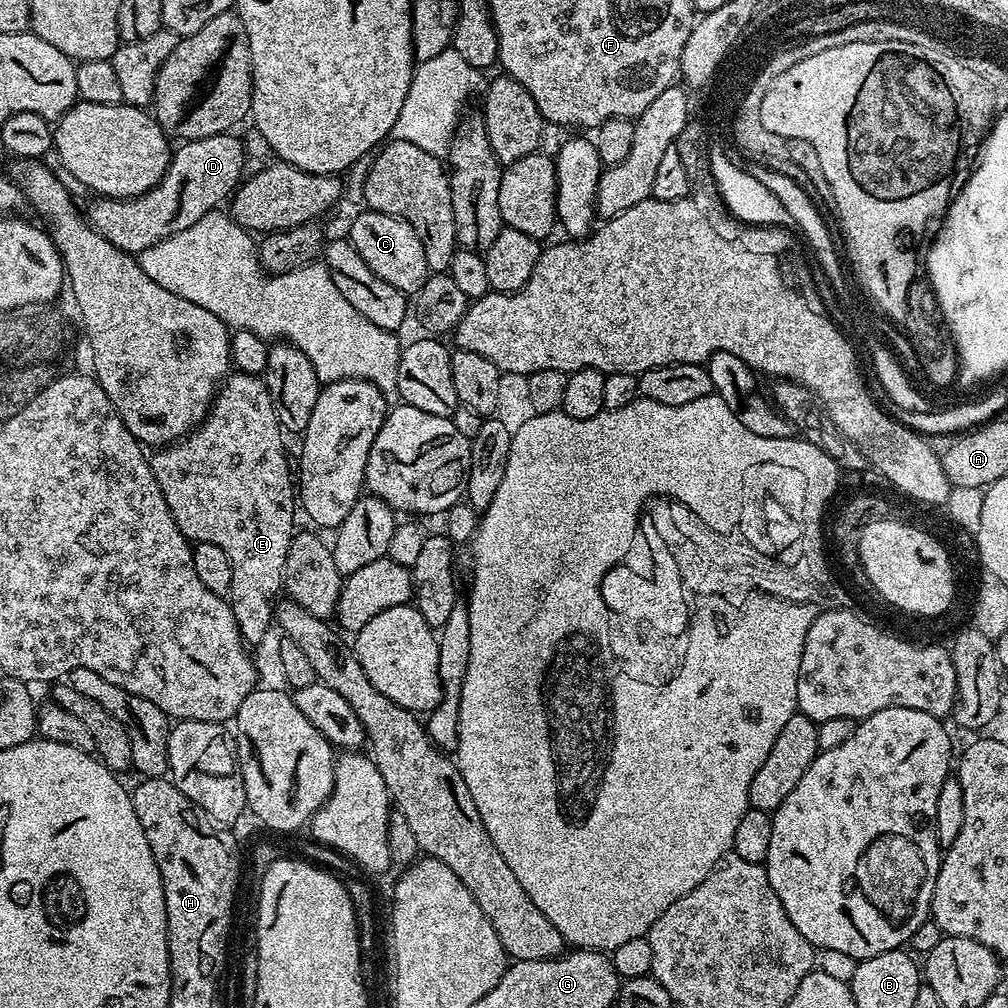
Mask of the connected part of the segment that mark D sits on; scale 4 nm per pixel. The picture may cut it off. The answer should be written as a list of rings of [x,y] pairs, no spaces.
[[[232,132],[214,134],[210,138],[185,140],[173,151],[172,160],[168,163],[166,174],[150,190],[141,196],[132,196],[128,200],[111,198],[93,199],[93,204],[86,208],[86,219],[106,242],[114,242],[122,251],[129,254],[145,252],[150,246],[178,234],[178,230],[186,230],[186,226],[194,226],[198,218],[206,218],[206,214],[217,211],[220,204],[229,199],[240,187],[244,172],[244,144]]]

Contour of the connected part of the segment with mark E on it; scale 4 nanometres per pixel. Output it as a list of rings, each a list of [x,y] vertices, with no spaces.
[[[233,371],[220,384],[216,395],[212,397],[210,411],[204,416],[203,423],[195,430],[189,432],[188,435],[181,436],[179,440],[153,451],[156,453],[151,453],[150,456],[152,473],[162,490],[162,498],[166,498],[166,506],[170,506],[170,514],[174,518],[174,522],[181,534],[189,542],[214,542],[214,546],[219,546],[225,552],[226,558],[230,558],[230,566],[232,567],[232,597],[230,600],[232,613],[236,619],[240,636],[244,639],[245,645],[248,646],[262,643],[268,636],[268,627],[273,627],[274,601],[282,592],[286,558],[290,554],[290,542],[294,535],[294,529],[297,527],[295,524],[296,514],[298,515],[298,488],[294,483],[293,469],[292,472],[288,469],[288,456],[284,453],[284,439],[286,439],[286,433],[278,422],[278,414],[274,414],[274,402],[270,398],[268,388],[264,385],[263,379],[259,376],[251,376],[245,372]]]

